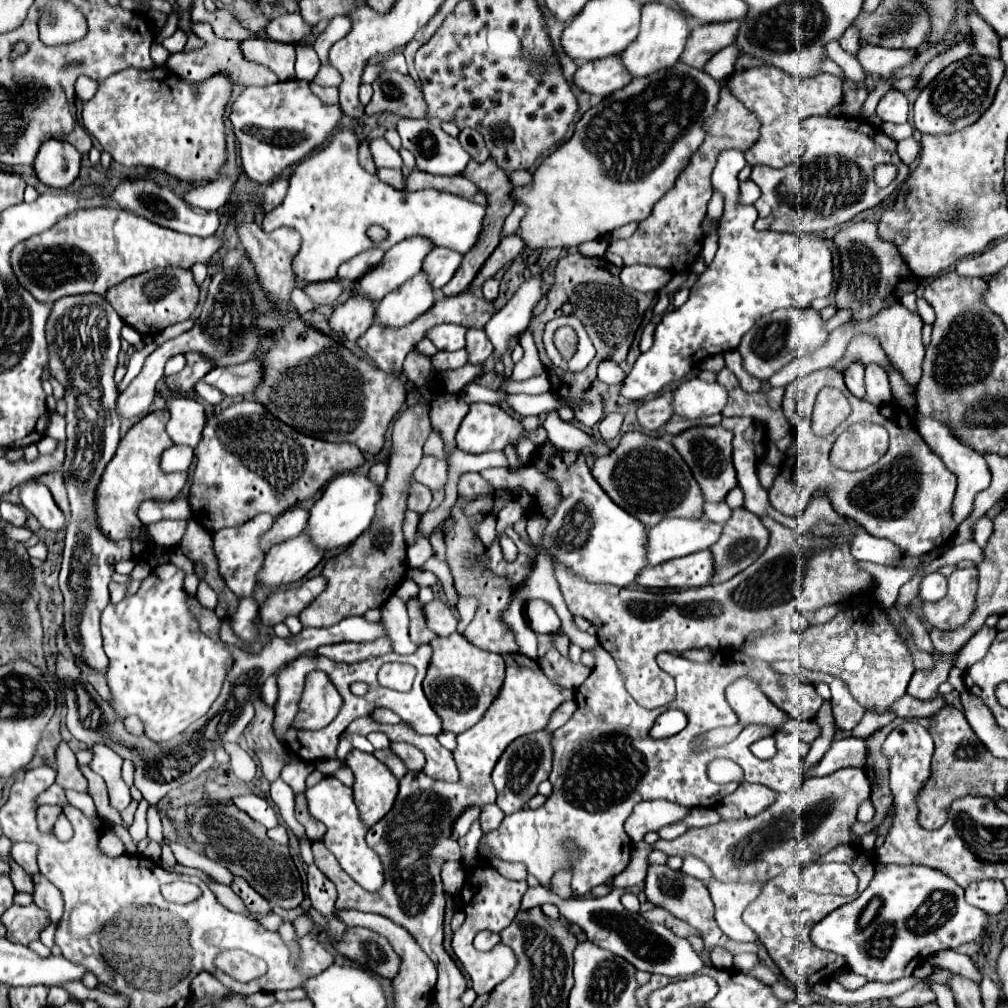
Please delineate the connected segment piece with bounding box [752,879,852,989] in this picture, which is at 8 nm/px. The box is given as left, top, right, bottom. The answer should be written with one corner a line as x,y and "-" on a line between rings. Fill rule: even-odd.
774,879
766,883
764,893
752,903
752,929
760,937
760,943
768,949
768,955
781,971
782,976
791,984
810,989
824,977
832,977
846,961
832,951
816,949
810,941
810,929
836,907
848,903
852,897
830,897
804,893
802,897
786,897
786,893
774,893
-
790,963
794,969
790,969

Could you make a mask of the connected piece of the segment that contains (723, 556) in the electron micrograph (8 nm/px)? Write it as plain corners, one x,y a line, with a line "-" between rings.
734,509
732,517
724,525
720,541
716,541
716,545
712,545
712,553
716,557
716,569
718,569
716,583
722,583
722,581
734,577
736,573
744,571
746,567
750,567
764,553
768,539
770,539
768,529
754,513
748,513
748,509

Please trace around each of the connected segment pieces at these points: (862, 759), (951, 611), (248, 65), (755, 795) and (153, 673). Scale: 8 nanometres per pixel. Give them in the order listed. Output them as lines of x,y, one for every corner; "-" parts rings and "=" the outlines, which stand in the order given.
848,737
848,739
840,739
834,741
832,747
828,749
828,753
822,757
820,765
816,765
810,775
830,775
838,769
846,769
846,767
858,767
864,769
866,763
866,739
862,737
=
956,569
948,577
948,593
940,601
922,601
924,621
938,629
956,629
968,621
972,615
972,605
976,597
978,569
=
190,23
190,29
192,33
200,35
202,39
206,39
206,45
202,49
192,49
192,51
182,51
182,53
172,53
170,59
166,61
166,67
172,69
178,77
184,77
186,81
204,81
204,77
212,75
212,73
218,73
218,71
224,71
232,77
234,83
240,83
244,87
250,87
250,85
272,85
278,81
276,73
272,73
268,67
260,65
260,63
254,63
254,61
248,61
242,53
242,41
238,39
220,39
214,35
210,23
=
740,783
740,787
728,795
716,811
722,815
722,819
740,819
740,817
752,817
764,811
768,805
776,801
776,793
764,785
752,785
752,783
=
172,563
158,565
154,573
142,581
142,587
136,595
126,597
118,605
108,605
102,613
103,649
110,659
106,681
114,697
114,711
120,719
126,715
138,715
146,727
146,735
156,743
170,741
190,723
206,715
214,699
220,695
220,687
234,665
230,649
200,631
198,621
188,607
188,595
182,587
182,581
182,569

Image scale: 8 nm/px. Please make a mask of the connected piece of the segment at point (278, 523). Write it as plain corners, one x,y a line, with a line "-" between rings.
292,507
286,513
282,513
274,521
272,529
264,535
264,551
268,551
272,545
276,545
280,541
286,541
288,537
296,537
296,535
304,533
304,529
308,525
308,517
310,517
310,511
304,507

